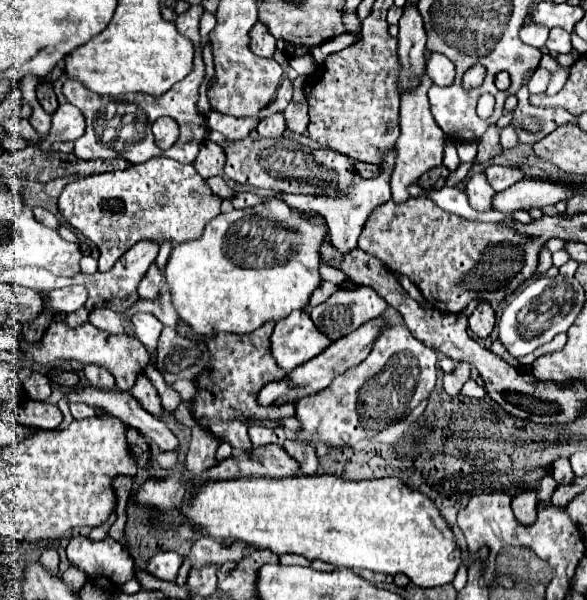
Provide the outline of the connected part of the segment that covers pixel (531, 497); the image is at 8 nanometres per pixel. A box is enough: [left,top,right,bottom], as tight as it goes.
[513,492,537,524]

